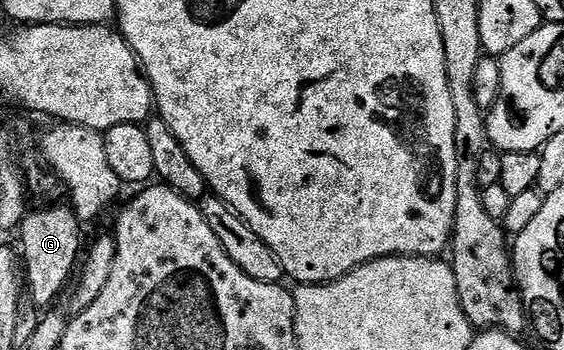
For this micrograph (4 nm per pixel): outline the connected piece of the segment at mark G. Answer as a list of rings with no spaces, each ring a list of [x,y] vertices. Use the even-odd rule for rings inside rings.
[[[59,203],[48,204],[51,205],[48,209],[39,209],[36,213],[28,212],[17,230],[19,241],[23,244],[21,264],[25,270],[25,289],[29,294],[30,304],[40,311],[50,310],[54,306],[51,304],[62,295],[71,272],[73,277],[80,264],[81,250],[84,248],[83,241],[79,238],[81,222],[78,215],[70,204],[55,204]]]

